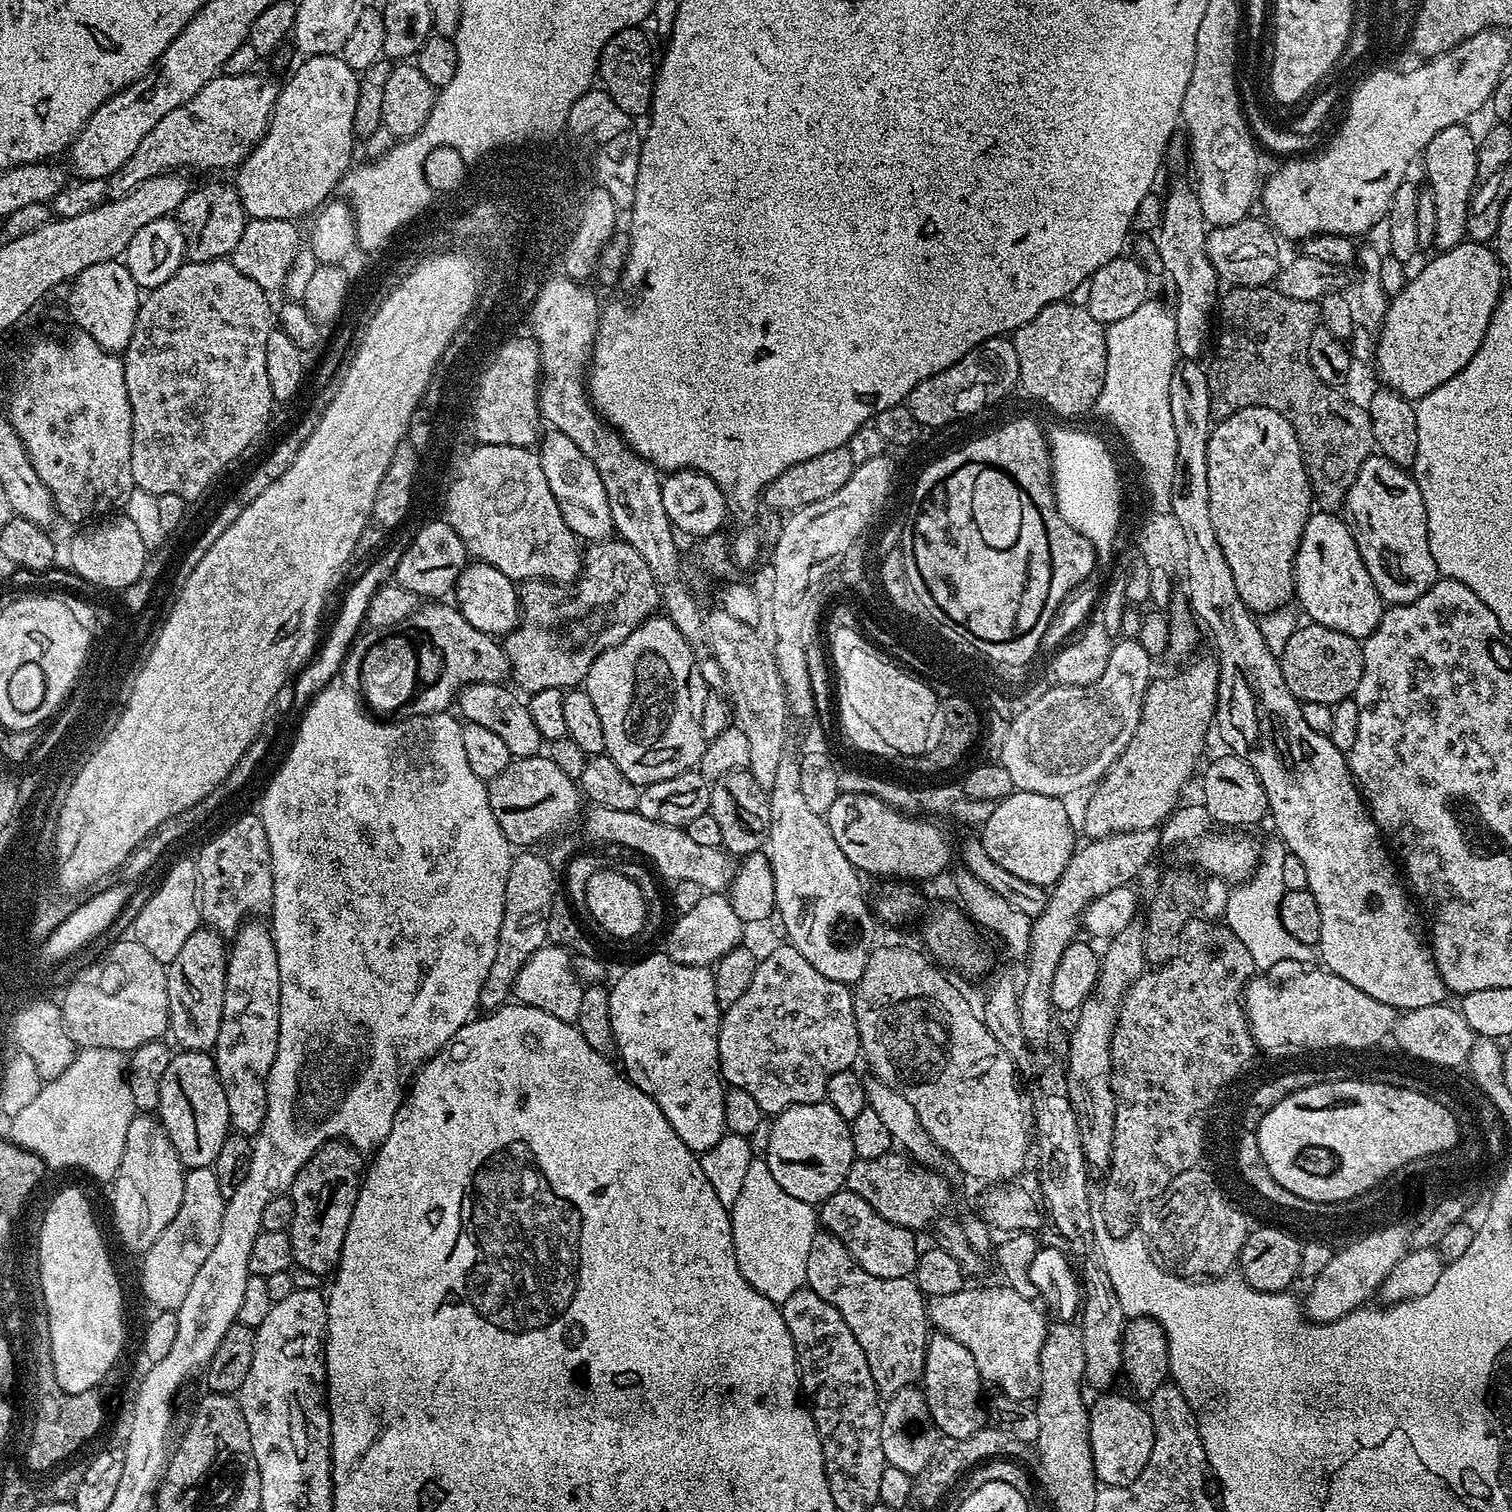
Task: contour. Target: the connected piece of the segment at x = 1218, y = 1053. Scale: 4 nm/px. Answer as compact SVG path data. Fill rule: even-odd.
M1227 927L1200 928L1192 937L1187 937L1186 943L1168 963L1146 970L1128 987L1120 1002L1116 1026L1112 1030L1112 1083L1116 1089L1116 1121L1114 1122L1114 1138L1112 1139L1112 1162L1106 1169L1108 1181L1104 1184L1104 1209L1102 1215L1106 1222L1106 1230L1110 1230L1113 1238L1128 1236L1134 1231L1134 1217L1145 1204L1158 1198L1186 1170L1192 1168L1192 1161L1196 1160L1200 1152L1201 1123L1209 1101L1215 1095L1217 1088L1224 1084L1228 1077L1248 1060L1252 1053L1252 1041L1248 1039L1248 1031L1244 1027L1244 1017L1240 1015L1240 1008L1236 1001L1236 992L1257 975L1258 969L1254 958L1250 958L1250 950L1242 946L1238 937L1233 936Z

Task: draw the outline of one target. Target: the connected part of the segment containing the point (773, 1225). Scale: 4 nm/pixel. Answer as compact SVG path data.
M754 1158L745 1173L741 1191L734 1206L729 1211L731 1218L731 1236L734 1238L735 1261L742 1276L760 1294L776 1303L783 1303L794 1291L805 1287L806 1259L810 1252L810 1242L818 1228L817 1209L801 1199L793 1198L782 1189L770 1173L767 1159Z

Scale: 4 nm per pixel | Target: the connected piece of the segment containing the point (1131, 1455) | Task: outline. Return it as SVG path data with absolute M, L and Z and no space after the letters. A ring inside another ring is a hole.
M1100 1394L1096 1401L1091 1401L1088 1410L1088 1429L1090 1430L1090 1454L1094 1458L1094 1470L1096 1471L1096 1479L1101 1485L1110 1488L1121 1488L1122 1486L1130 1486L1130 1482L1134 1482L1138 1478L1138 1474L1142 1474L1142 1470L1150 1462L1150 1454L1154 1450L1154 1442L1156 1441L1156 1422L1151 1411L1148 1412L1143 1403L1139 1399L1127 1396L1108 1396L1112 1394Z

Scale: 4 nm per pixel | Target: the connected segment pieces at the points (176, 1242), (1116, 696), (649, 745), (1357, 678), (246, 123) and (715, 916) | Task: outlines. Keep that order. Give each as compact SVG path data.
M215 1167L189 1168L185 1171L182 1206L178 1206L174 1222L158 1234L158 1242L154 1242L154 1246L150 1246L142 1256L144 1265L140 1268L140 1288L153 1304L153 1309L171 1312L182 1306L202 1262L206 1262L210 1250L214 1250L214 1242L218 1242L225 1199L218 1186Z
M1120 638L1112 645L1112 653L1110 654L1110 662L1106 662L1106 674L1102 674L1102 678L1098 678L1098 682L1087 684L1086 687L1070 686L1052 686L1049 692L1044 692L1029 708L1024 708L1012 720L1012 725L1008 728L1008 733L1004 736L1004 741L1000 744L1000 756L998 763L1006 770L1006 774L1010 774L1010 782L1013 789L1022 792L1033 792L1034 794L1046 794L1047 796L1058 796L1068 798L1071 792L1076 792L1079 788L1087 789L1089 786L1095 785L1100 777L1107 772L1108 767L1115 762L1122 754L1122 750L1126 750L1126 746L1130 742L1130 738L1134 738L1134 734L1138 730L1138 722L1140 721L1140 711L1142 710L1142 702L1149 684L1154 679L1152 673L1152 664L1154 657L1146 654L1146 650L1142 650L1142 646L1134 638Z
M656 614L642 621L624 641L601 654L590 666L589 674L583 680L582 687L585 692L590 694L590 702L594 702L595 708L598 709L598 718L602 721L602 735L606 738L604 747L606 755L614 762L614 766L618 766L618 770L622 770L622 774L626 774L626 778L630 778L630 782L634 782L638 786L662 782L666 778L674 778L674 774L691 772L699 765L702 758L706 743L702 734L702 706L710 695L710 689L700 673L698 656L692 652L695 652L693 645L689 644L686 638L682 638L682 634L668 621L668 617Z
M1301 623L1294 634L1290 634L1290 642L1286 642L1286 650L1278 653L1278 659L1282 678L1286 678L1286 687L1301 702L1334 705L1355 697L1358 682L1362 682L1364 650L1361 641L1350 634L1330 630L1330 626Z
M218 75L210 82L206 82L206 86L202 86L202 90L198 90L198 94L190 98L190 102L178 106L178 110L170 110L170 114L166 114L166 118L162 118L162 122L158 122L158 126L154 126L154 130L150 130L146 138L142 138L138 150L134 150L134 154L130 154L126 162L122 162L122 166L113 176L107 177L109 197L121 200L123 196L130 194L130 190L134 190L134 186L146 182L146 178L160 176L163 172L184 170L187 164L201 164L204 168L229 168L229 170L239 166L263 138L268 123L272 120L272 111L281 89L279 83L275 84L264 76L256 75Z
M705 892L695 907L679 913L675 917L672 929L664 940L663 951L679 964L715 965L724 955L741 943L740 928L742 921L734 914L734 906L727 895L719 892Z

